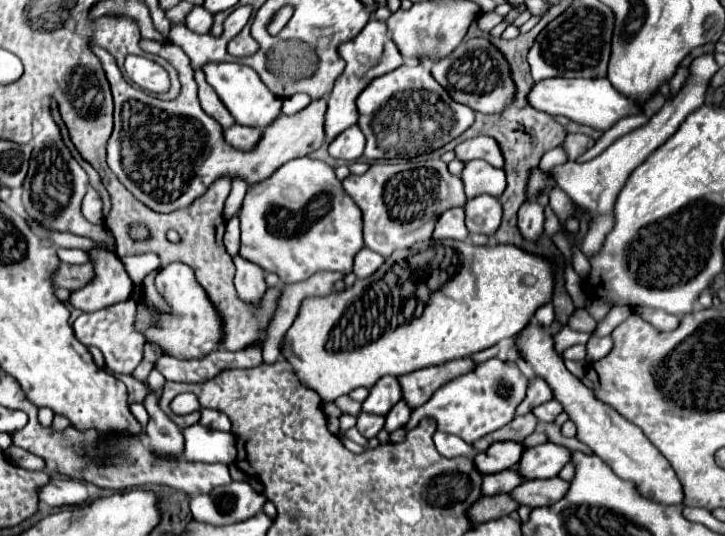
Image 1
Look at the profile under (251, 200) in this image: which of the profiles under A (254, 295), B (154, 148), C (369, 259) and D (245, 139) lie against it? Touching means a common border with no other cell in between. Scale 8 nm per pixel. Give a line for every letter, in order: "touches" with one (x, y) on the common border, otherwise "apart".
A: touches (253, 261)
B: touches (279, 167)
C: touches (354, 257)
D: apart

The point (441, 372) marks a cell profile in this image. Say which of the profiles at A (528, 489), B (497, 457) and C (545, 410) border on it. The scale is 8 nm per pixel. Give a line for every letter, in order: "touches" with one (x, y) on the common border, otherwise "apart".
A: apart
B: apart
C: apart

